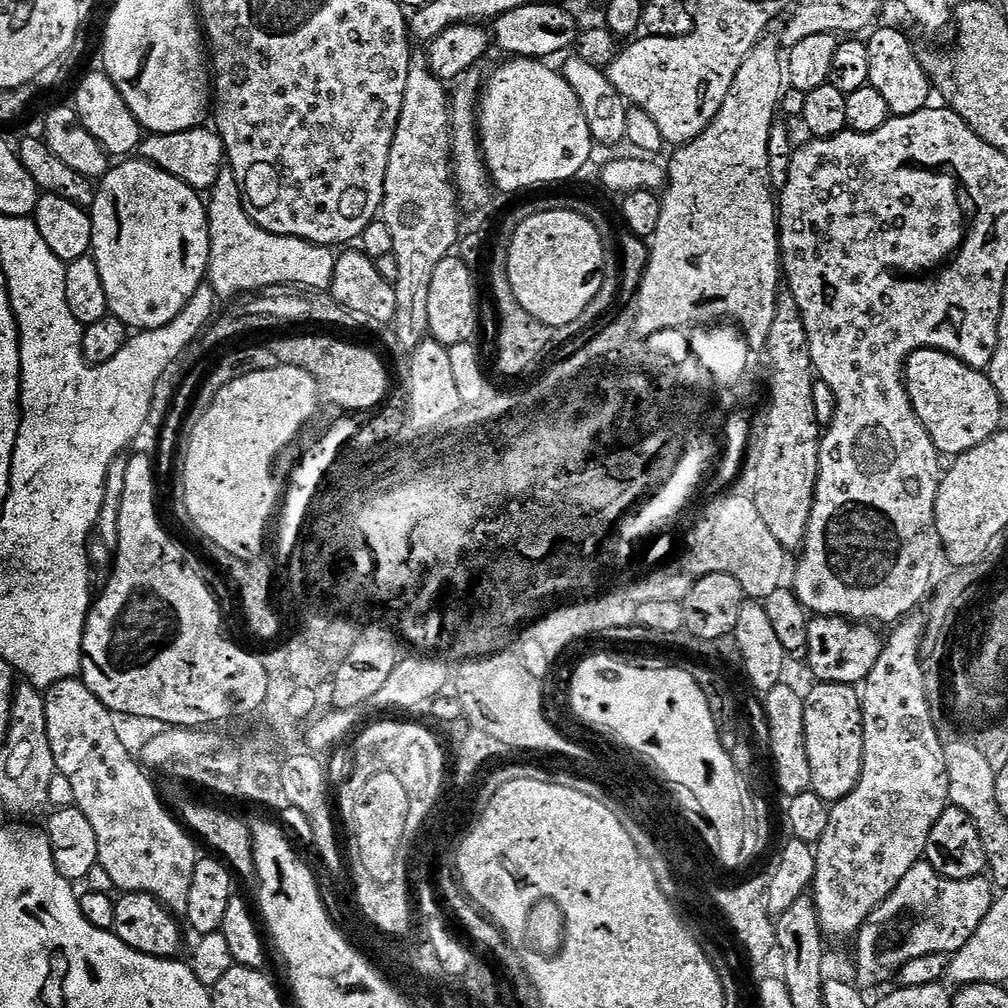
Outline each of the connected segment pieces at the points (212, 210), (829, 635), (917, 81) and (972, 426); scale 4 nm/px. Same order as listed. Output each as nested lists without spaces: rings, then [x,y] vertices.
[[[230,170],[221,171],[216,181],[212,184],[210,191],[206,196],[206,209],[208,211],[208,275],[206,280],[211,288],[216,291],[217,297],[224,298],[224,296],[240,296],[243,292],[248,292],[246,294],[259,294],[263,293],[265,289],[278,287],[281,284],[290,284],[297,288],[314,288],[317,290],[331,289],[337,253],[333,251],[331,247],[322,244],[311,244],[302,238],[294,238],[293,236],[270,234],[266,230],[259,228],[259,226],[257,226],[256,223],[246,214],[246,210],[244,209],[244,199],[240,197],[240,187],[234,178],[234,174]]]
[[[816,616],[808,623],[807,650],[804,653],[808,659],[811,672],[819,683],[861,685],[874,668],[875,662],[881,657],[883,637],[873,629],[873,625],[866,622],[850,621],[841,616]]]
[[[877,27],[871,33],[873,36],[867,37],[866,40],[870,54],[868,84],[878,90],[882,98],[886,98],[886,106],[890,106],[893,116],[909,116],[921,112],[923,108],[929,107],[931,100],[928,99],[934,96],[934,89],[920,62],[918,48],[908,41],[906,33],[899,32],[896,28],[879,28]]]
[[[937,348],[918,350],[904,365],[904,382],[916,417],[930,434],[937,452],[945,457],[955,458],[966,450],[974,450],[974,446],[1001,431],[1002,403],[998,391],[981,369],[971,368],[957,356],[939,352]]]

